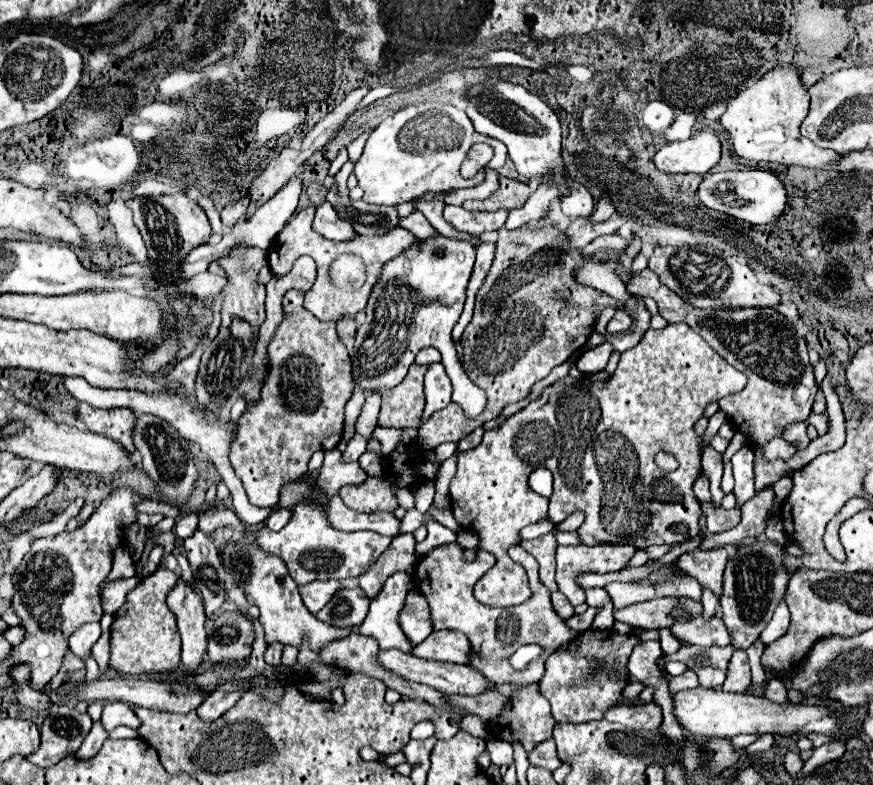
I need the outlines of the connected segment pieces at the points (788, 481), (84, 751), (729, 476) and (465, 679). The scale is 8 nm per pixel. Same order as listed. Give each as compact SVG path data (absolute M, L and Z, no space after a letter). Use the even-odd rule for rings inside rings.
M786 476L782 477L773 485L773 490L775 492L775 495L783 500L788 497L792 487L792 479Z
M94 722L94 726L92 726L90 734L84 738L82 746L78 748L76 758L78 758L78 760L94 758L94 756L100 752L100 748L102 748L102 744L104 744L104 740L106 740L106 738L108 738L108 732L102 728L102 724L100 724L100 722Z
M727 462L726 464L724 464L724 473L721 482L721 489L724 492L724 494L729 494L733 492L734 477L731 462Z
M394 648L390 650L378 650L378 662L402 676L404 680L414 680L418 684L428 684L440 692L446 692L446 694L458 694L458 696L476 696L476 694L482 694L484 688L490 684L486 682L486 678L482 674L478 674L476 670L468 668L466 664L446 664L446 662L438 662L438 660L422 660L422 658L416 658L412 654L406 654L406 652L398 652Z

